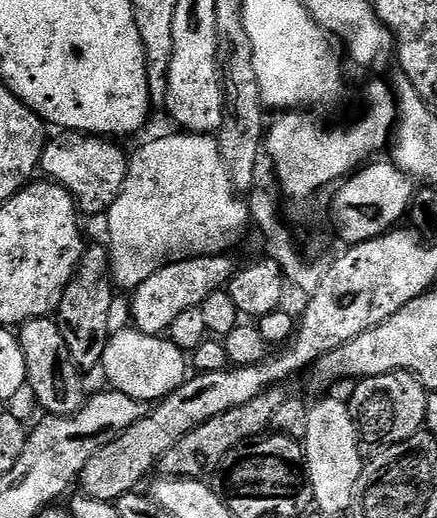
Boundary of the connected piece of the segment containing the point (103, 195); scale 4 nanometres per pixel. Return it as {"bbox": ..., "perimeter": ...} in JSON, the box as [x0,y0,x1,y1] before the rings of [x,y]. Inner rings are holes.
{"bbox":[41,131,128,216],"perimeter":[[[63,131],[56,137],[48,138],[43,146],[41,171],[50,182],[61,184],[75,199],[75,206],[84,216],[106,216],[117,201],[127,176],[128,152],[118,147],[118,142],[107,137],[88,137],[74,131]]]}

